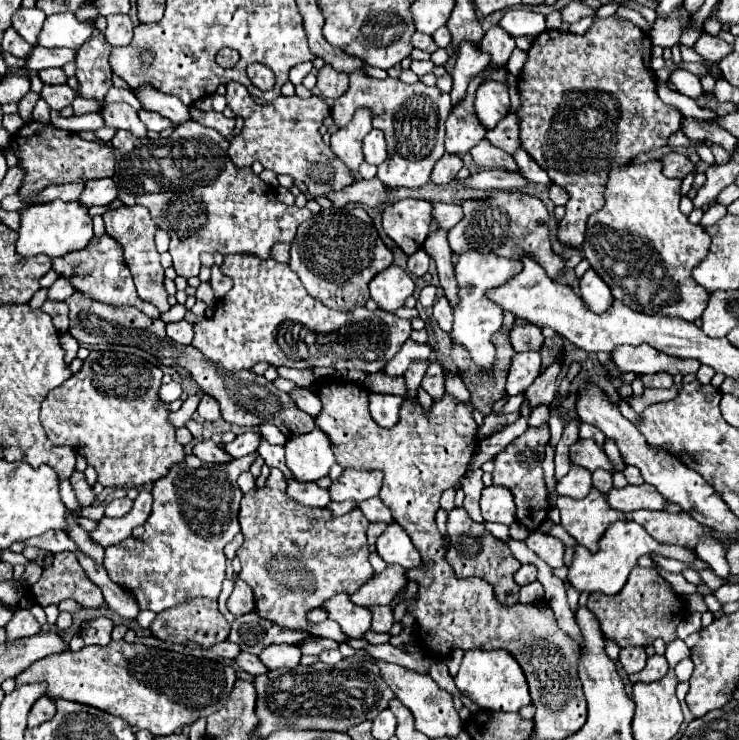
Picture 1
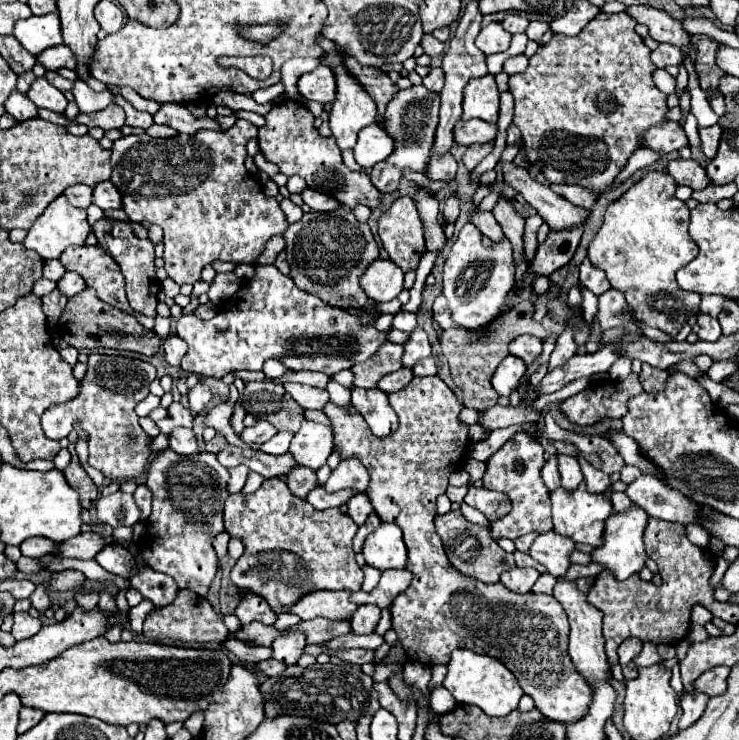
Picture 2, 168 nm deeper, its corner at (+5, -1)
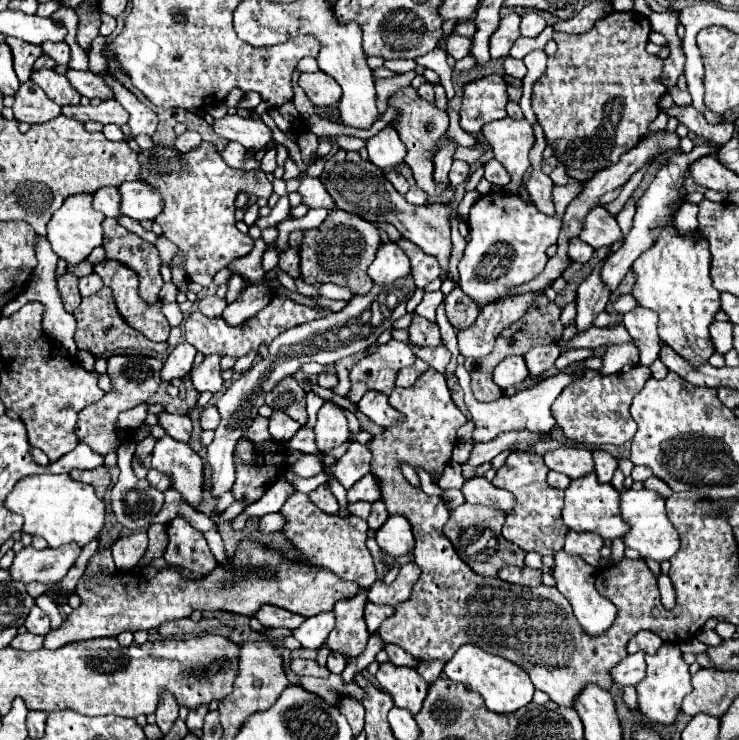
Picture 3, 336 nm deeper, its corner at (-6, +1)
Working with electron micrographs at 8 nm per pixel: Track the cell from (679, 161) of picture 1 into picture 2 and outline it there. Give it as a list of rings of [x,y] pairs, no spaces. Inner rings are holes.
[[[675,159],[669,163],[667,173],[675,179],[677,185],[687,185],[691,189],[703,189],[711,185],[707,171],[693,159]]]

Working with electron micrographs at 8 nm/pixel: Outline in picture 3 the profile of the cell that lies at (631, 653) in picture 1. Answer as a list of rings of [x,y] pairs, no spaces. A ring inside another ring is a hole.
[[[640,631],[640,633],[636,633],[636,635],[630,639],[630,643],[628,643],[628,653],[644,651],[644,653],[648,653],[648,655],[654,655],[654,653],[660,649],[662,643],[664,643],[664,641],[662,641],[656,633],[652,633],[652,631]]]

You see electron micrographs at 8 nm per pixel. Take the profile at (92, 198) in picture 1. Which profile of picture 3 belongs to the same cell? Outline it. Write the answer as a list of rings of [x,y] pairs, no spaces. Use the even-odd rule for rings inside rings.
[[[126,181],[120,189],[120,213],[132,219],[154,219],[160,213],[160,193],[142,181]]]

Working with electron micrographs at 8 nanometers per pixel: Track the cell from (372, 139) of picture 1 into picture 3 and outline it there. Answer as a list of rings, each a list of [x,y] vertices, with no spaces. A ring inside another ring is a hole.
[[[384,127],[380,133],[366,141],[368,157],[380,169],[390,169],[404,161],[404,143],[394,127]]]

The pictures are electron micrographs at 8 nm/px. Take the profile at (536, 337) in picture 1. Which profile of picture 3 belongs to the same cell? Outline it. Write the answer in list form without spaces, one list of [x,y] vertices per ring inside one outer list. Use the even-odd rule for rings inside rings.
[[[536,345],[536,349],[530,349],[524,359],[528,365],[528,371],[532,375],[540,375],[554,367],[554,361],[560,357],[558,345]]]

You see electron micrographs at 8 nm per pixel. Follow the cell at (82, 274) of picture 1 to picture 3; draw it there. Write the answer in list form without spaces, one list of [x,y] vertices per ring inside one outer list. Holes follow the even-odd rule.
[[[102,259],[94,265],[94,273],[98,273],[106,287],[112,289],[116,307],[120,315],[140,333],[144,333],[150,341],[166,341],[170,325],[160,311],[160,305],[146,305],[138,297],[138,281],[132,269],[126,269],[118,261]]]

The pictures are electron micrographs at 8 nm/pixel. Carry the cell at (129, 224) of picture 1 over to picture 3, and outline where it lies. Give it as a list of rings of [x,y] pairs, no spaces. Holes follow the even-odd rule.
[[[104,219],[104,249],[108,259],[116,259],[122,265],[136,271],[140,283],[138,283],[138,295],[144,299],[144,303],[154,305],[160,301],[158,293],[164,285],[160,275],[160,257],[158,249],[140,239],[138,235],[126,231],[116,223],[116,219]]]

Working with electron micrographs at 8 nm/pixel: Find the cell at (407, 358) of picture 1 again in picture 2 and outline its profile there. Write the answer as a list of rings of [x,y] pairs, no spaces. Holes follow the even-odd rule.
[[[383,343],[379,351],[369,357],[365,363],[355,363],[353,365],[353,387],[363,387],[363,389],[373,389],[377,387],[379,379],[387,373],[393,373],[401,369],[401,357],[403,357],[403,345],[395,343]]]

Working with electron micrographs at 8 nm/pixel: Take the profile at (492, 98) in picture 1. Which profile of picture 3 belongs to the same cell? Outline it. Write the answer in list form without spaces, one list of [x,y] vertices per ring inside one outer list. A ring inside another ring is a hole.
[[[500,75],[468,83],[460,109],[460,127],[470,135],[478,133],[484,123],[506,117],[506,103],[506,81]]]

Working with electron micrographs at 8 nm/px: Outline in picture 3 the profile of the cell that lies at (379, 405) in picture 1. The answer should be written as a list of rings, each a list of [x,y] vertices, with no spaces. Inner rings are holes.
[[[368,391],[360,403],[358,403],[360,411],[364,415],[368,415],[376,425],[388,429],[392,425],[398,425],[398,423],[404,423],[404,415],[394,409],[390,403],[388,403],[388,397],[382,395],[382,393],[376,393],[376,391]]]

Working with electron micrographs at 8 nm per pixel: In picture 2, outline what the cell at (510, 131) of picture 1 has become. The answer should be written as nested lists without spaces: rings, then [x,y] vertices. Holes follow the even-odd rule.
[[[485,143],[485,147],[481,147],[481,145],[467,147],[467,151],[465,151],[465,155],[463,155],[465,167],[471,171],[471,169],[473,169],[483,157],[487,157],[491,151],[493,151],[493,143]]]

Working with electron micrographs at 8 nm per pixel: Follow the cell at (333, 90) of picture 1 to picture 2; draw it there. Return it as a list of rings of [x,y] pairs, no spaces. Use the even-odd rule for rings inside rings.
[[[317,67],[311,73],[305,73],[297,81],[297,89],[305,99],[319,101],[319,103],[333,103],[335,99],[335,79],[333,71],[327,67]]]

